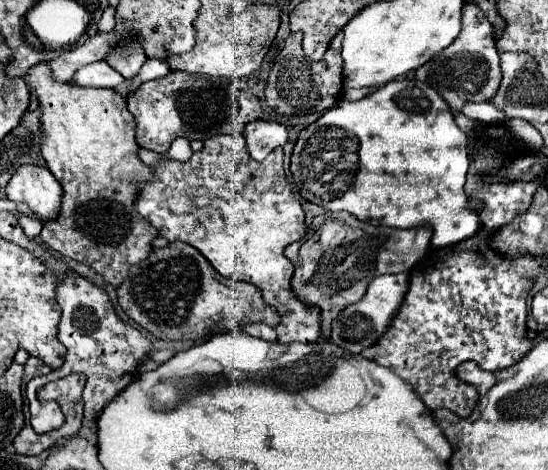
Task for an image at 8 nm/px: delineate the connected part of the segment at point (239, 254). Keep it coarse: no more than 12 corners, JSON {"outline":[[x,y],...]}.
{"outline":[[243,135],[161,161],[137,211],[221,275],[257,285],[279,343],[315,343],[319,309],[283,255],[305,235],[283,149]]}

